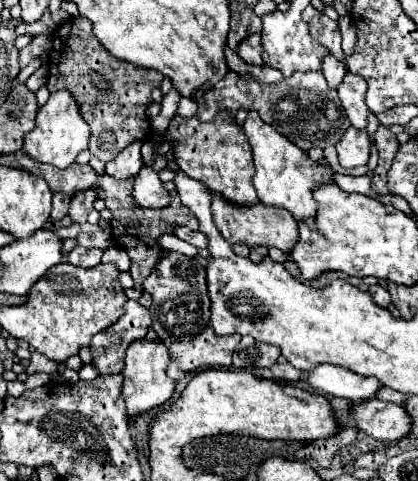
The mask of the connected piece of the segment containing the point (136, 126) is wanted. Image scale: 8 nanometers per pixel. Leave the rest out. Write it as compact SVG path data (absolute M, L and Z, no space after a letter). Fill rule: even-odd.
M71 17L67 23L59 25L51 35L51 55L49 55L49 79L47 89L69 91L73 93L79 113L91 127L89 141L89 165L97 175L103 175L105 163L111 161L119 151L123 151L133 141L145 141L151 133L151 123L147 117L147 107L151 103L151 91L157 89L163 81L163 75L153 69L137 69L127 61L119 61L111 57L105 49L101 49L97 37L93 35L91 21L83 17ZM91 73L99 73L109 85L111 91L97 89L91 83Z

